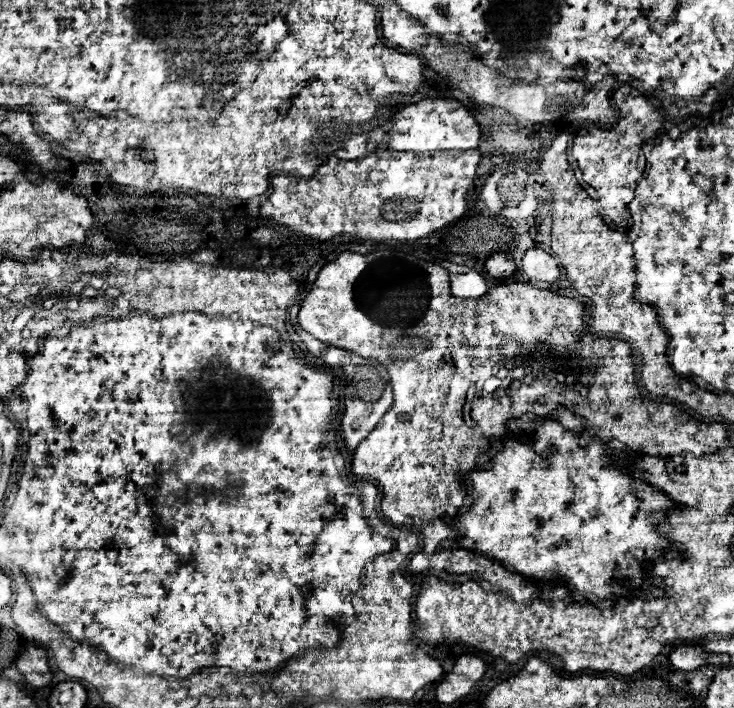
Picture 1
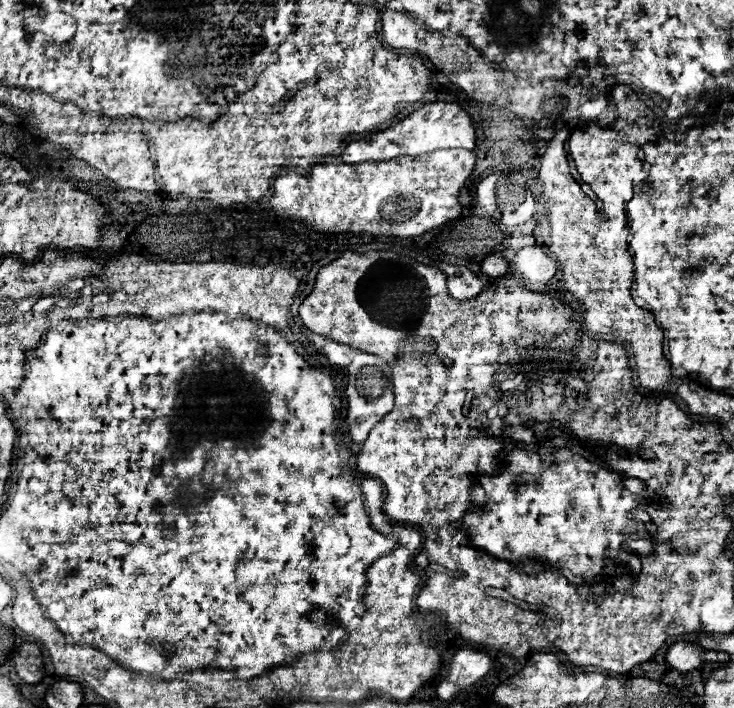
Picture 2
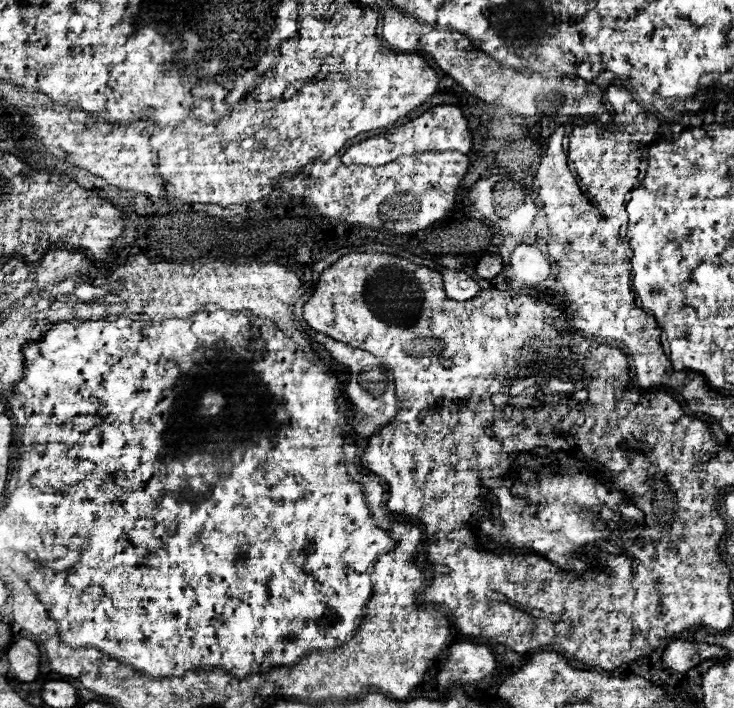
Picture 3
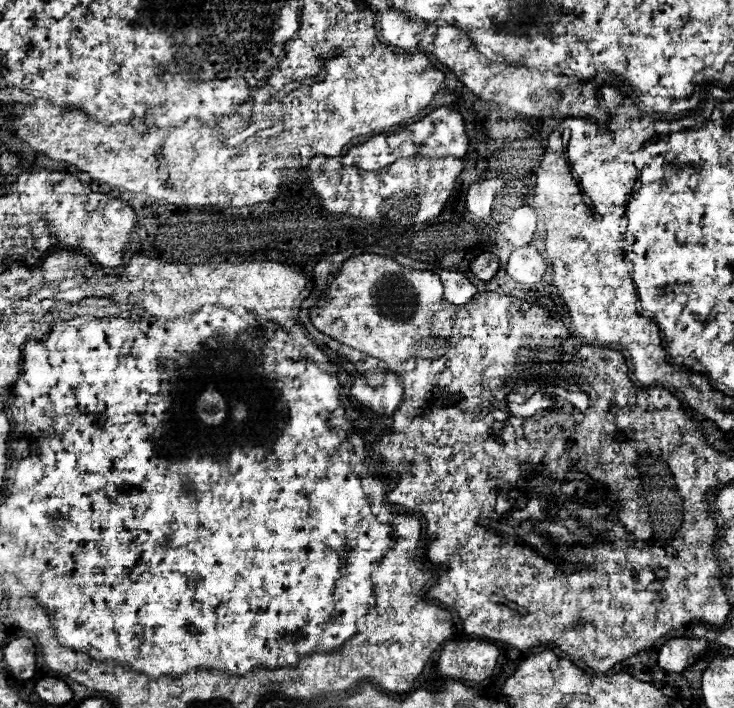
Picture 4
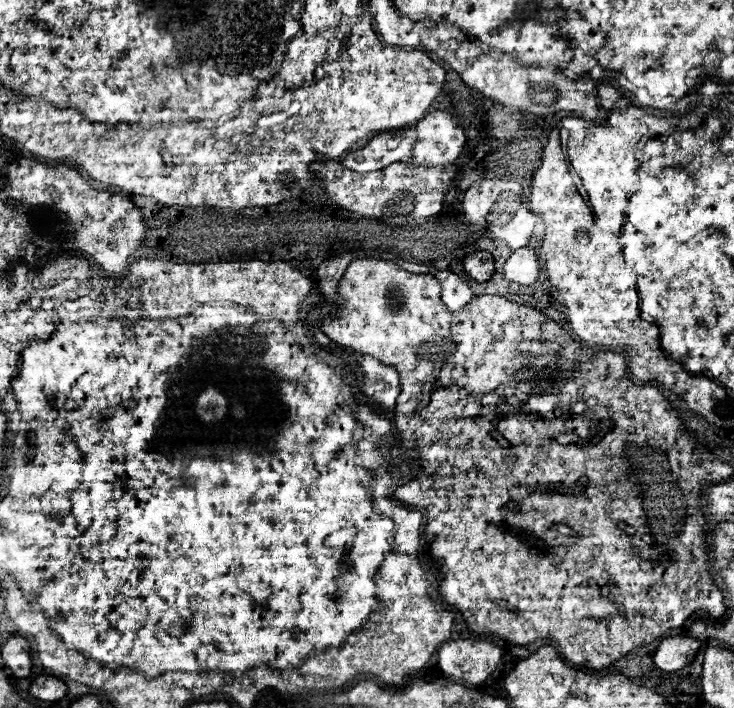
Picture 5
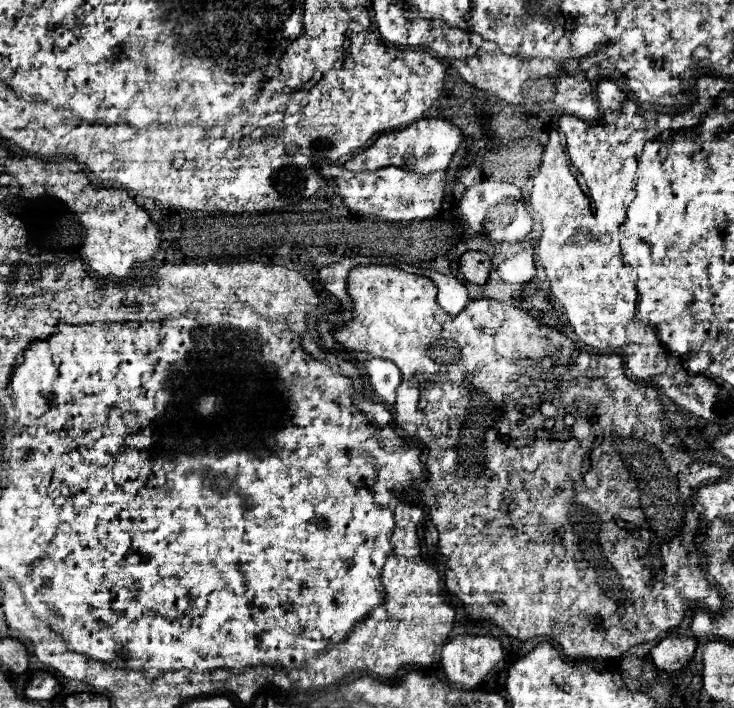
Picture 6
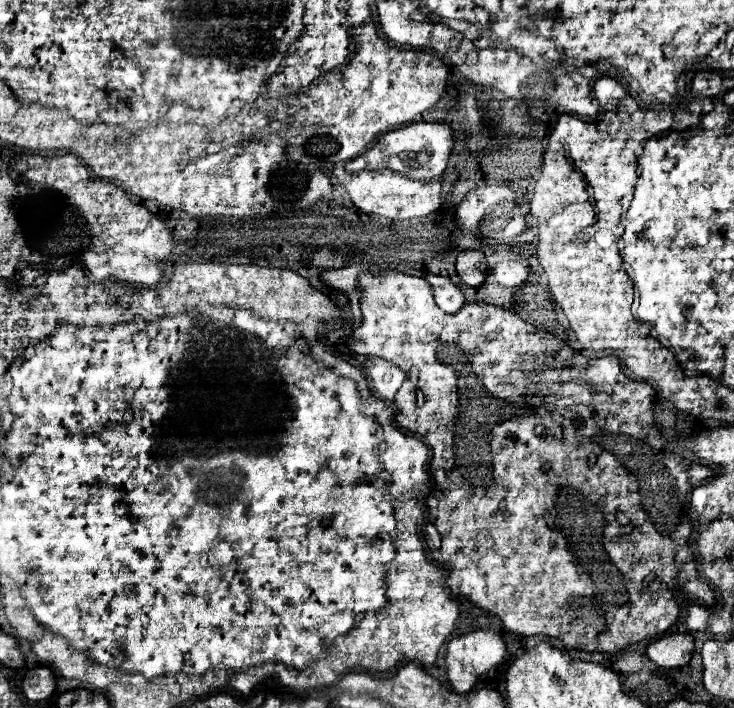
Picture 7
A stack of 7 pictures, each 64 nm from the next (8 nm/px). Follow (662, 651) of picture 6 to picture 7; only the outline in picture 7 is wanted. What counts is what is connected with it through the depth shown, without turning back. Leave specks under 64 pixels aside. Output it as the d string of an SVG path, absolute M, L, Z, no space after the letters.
M672 634L672 636L660 638L660 640L652 642L652 644L648 644L646 654L658 666L662 666L662 668L674 668L674 666L688 664L690 656L692 656L692 650L694 650L692 636Z

